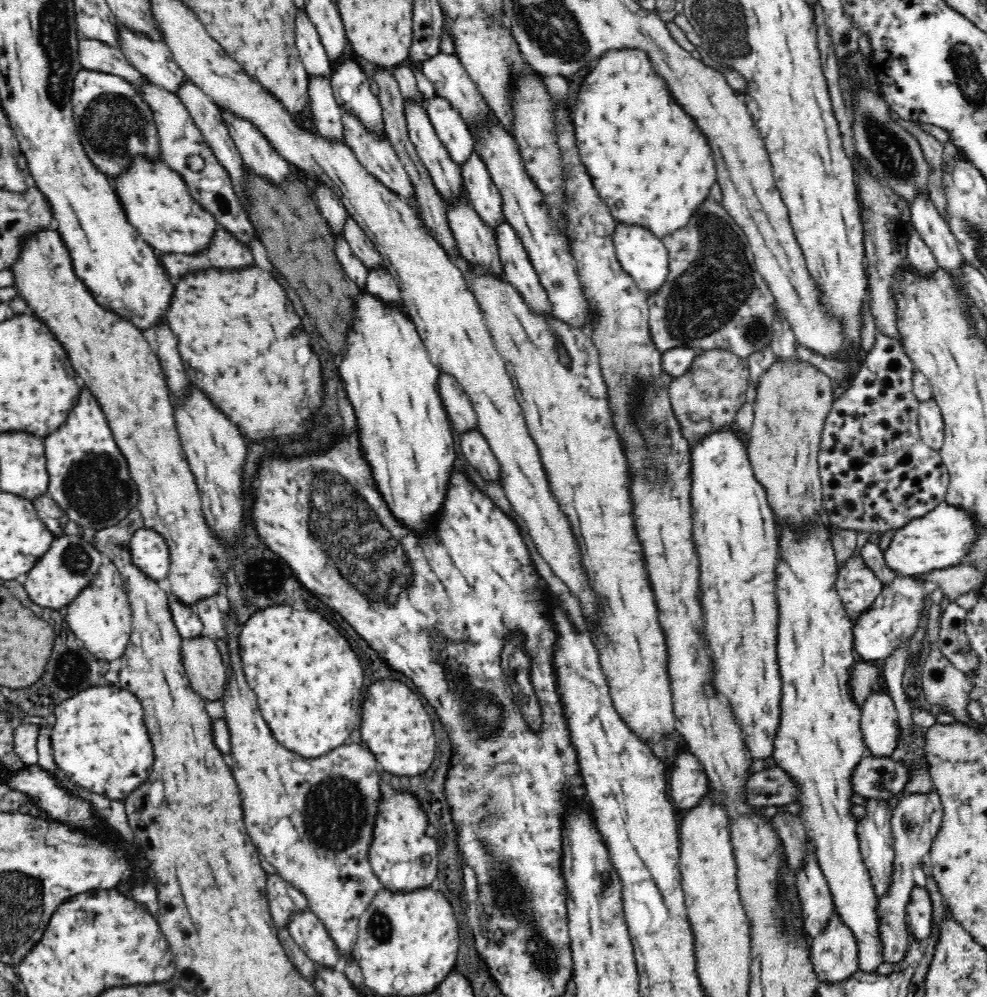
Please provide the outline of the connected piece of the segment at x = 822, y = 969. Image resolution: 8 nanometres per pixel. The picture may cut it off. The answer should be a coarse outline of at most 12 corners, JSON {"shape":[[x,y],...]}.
{"shape":[[833,906],[811,941],[820,981],[859,968],[859,942]]}

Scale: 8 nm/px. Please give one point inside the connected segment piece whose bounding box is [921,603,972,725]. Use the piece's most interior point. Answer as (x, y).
(943, 685)

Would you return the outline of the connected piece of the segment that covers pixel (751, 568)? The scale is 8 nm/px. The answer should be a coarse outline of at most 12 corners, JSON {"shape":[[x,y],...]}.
{"shape":[[735,424],[690,449],[715,686],[780,726],[777,520]]}

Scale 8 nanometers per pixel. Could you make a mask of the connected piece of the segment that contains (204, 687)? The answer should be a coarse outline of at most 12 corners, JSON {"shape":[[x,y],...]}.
{"shape":[[211,638],[183,639],[193,690],[210,702],[228,684],[222,652]]}

